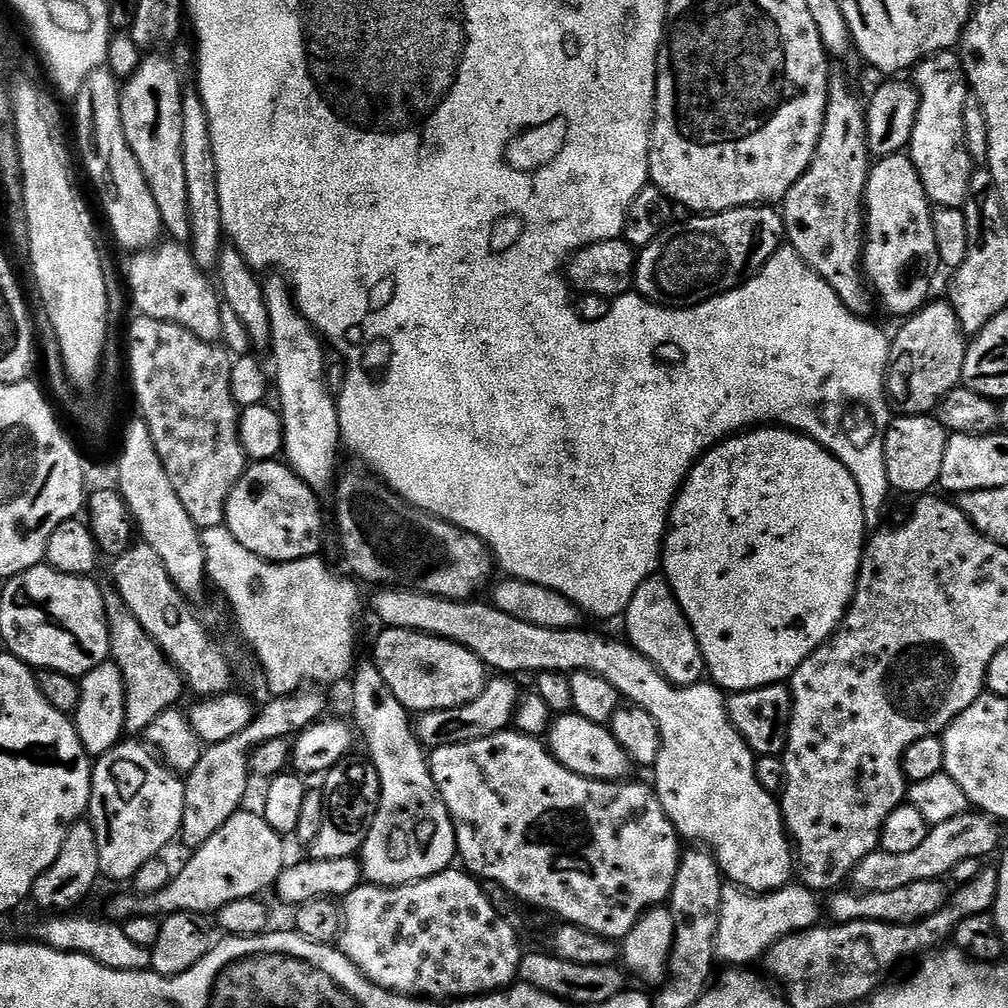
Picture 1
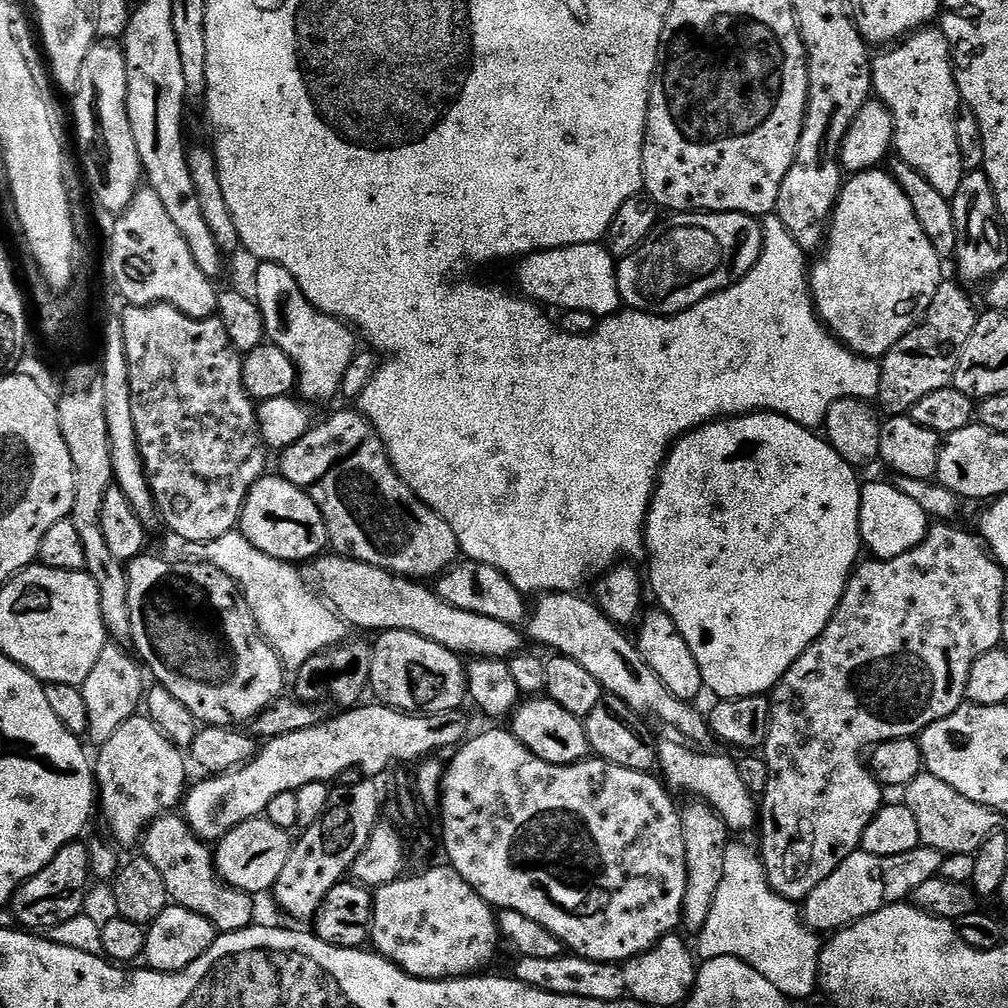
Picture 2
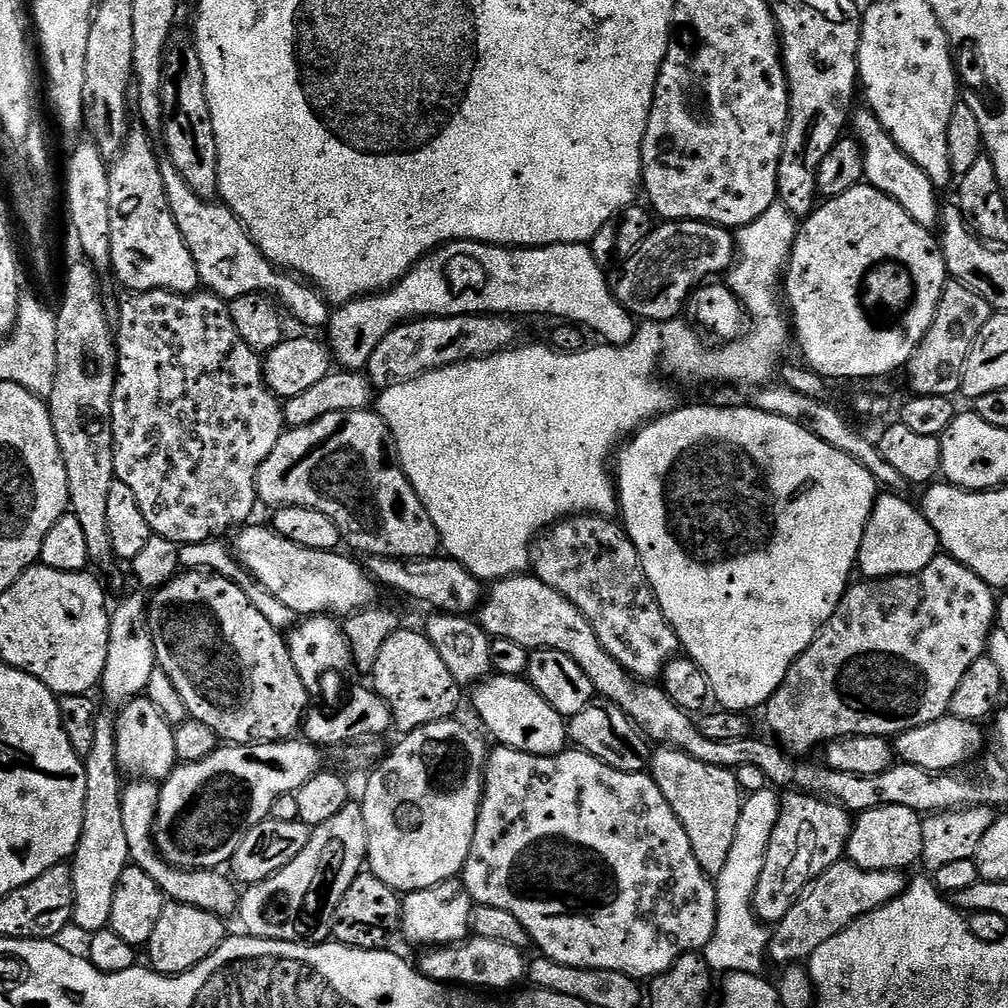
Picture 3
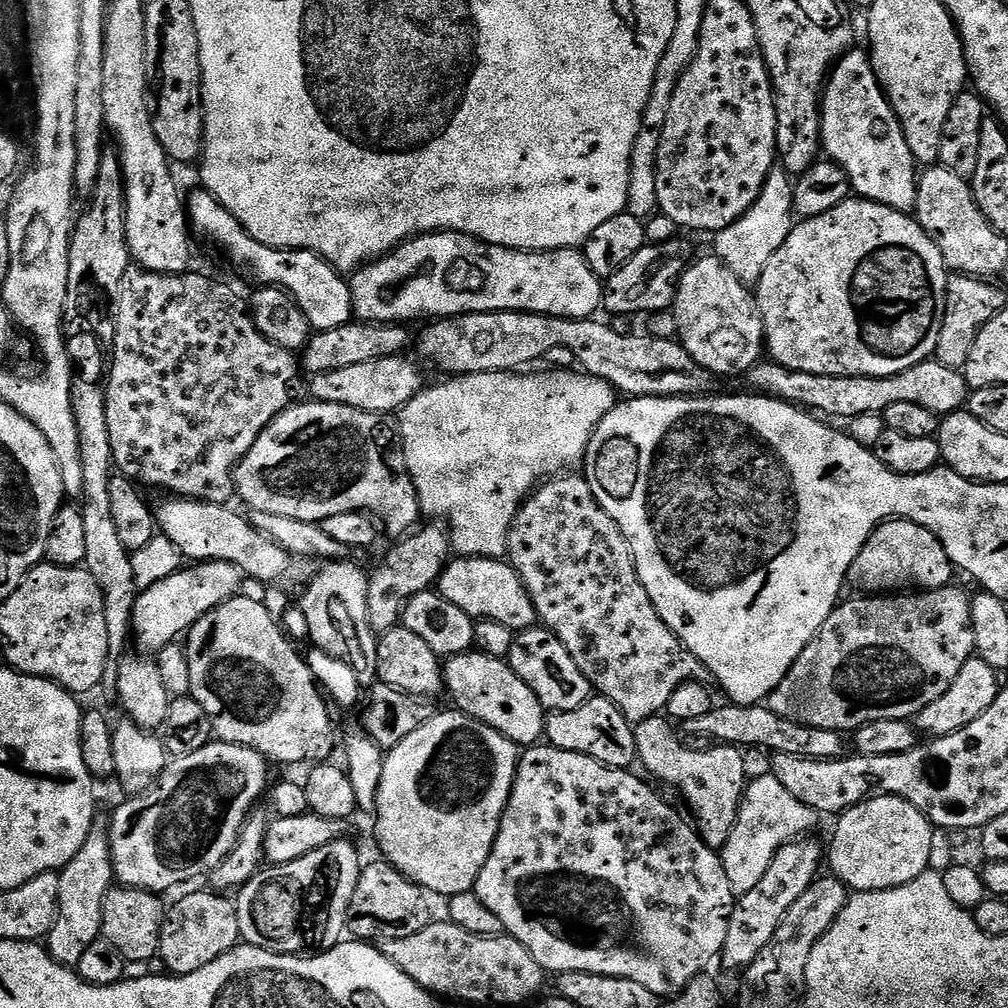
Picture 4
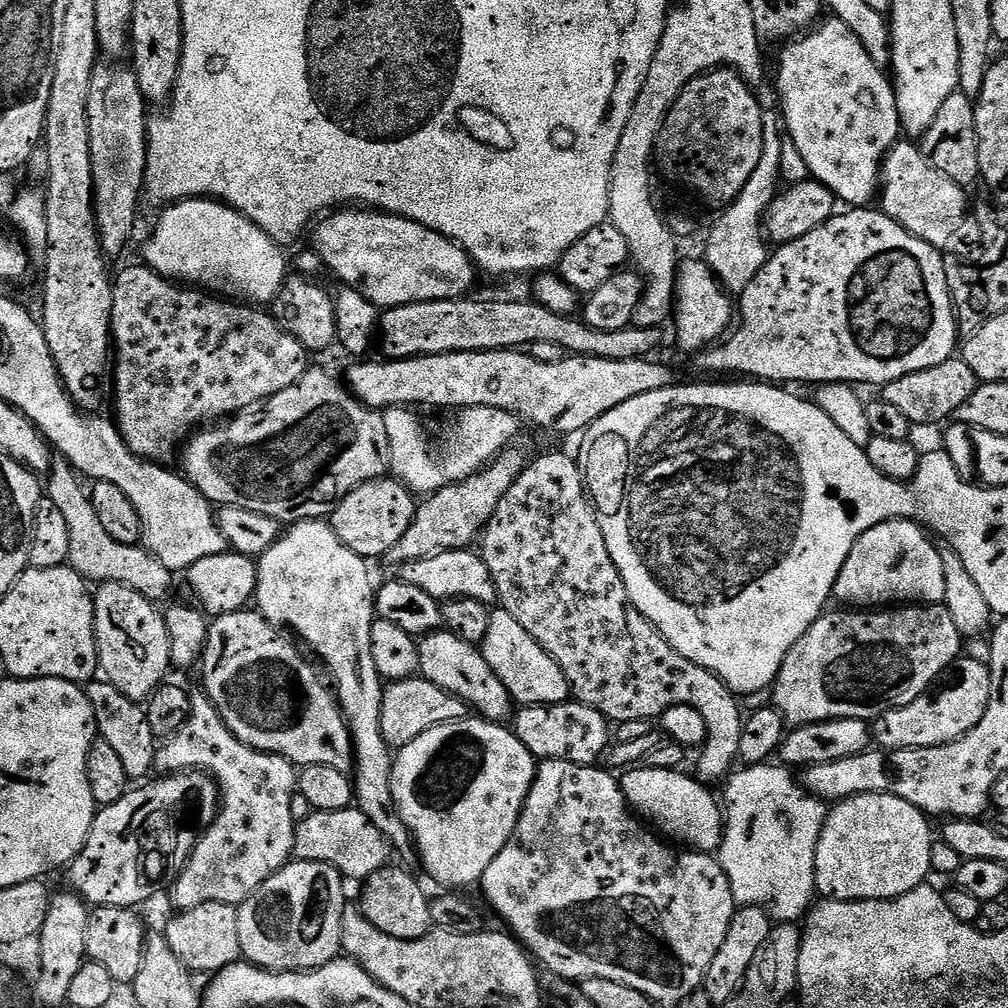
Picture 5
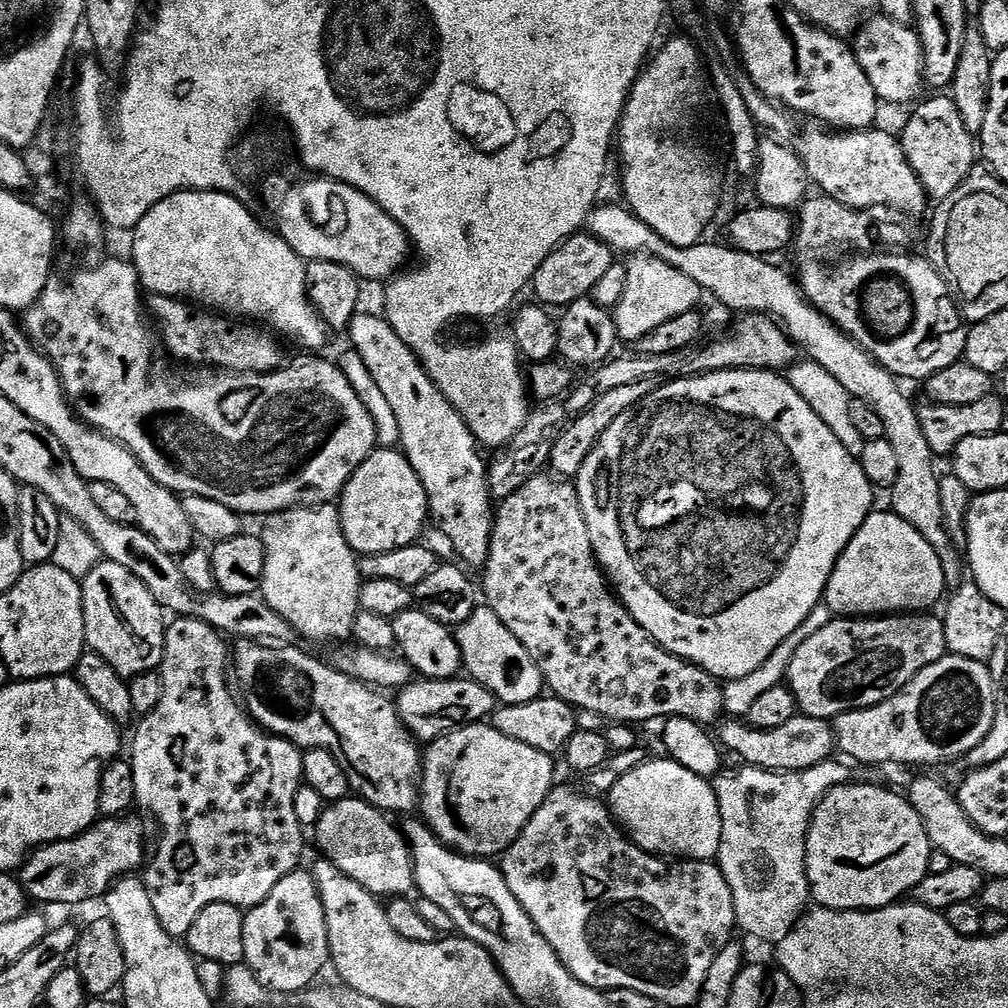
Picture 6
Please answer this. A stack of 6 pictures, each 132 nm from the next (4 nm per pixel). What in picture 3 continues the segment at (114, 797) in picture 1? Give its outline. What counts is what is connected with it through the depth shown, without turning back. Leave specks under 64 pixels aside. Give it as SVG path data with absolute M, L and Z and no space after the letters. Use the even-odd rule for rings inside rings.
M137 698L119 709L116 716L118 762L129 777L163 782L176 769L178 761L174 750L174 728L165 716L146 698Z

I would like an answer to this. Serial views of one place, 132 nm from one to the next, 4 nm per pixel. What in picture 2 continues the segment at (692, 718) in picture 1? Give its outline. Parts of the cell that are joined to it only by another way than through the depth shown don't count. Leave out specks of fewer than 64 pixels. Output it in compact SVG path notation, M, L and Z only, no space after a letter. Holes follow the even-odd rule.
M324 554L311 565L316 575L315 587L319 595L331 605L333 611L353 629L365 628L371 634L389 632L390 630L406 630L410 634L418 634L422 638L430 638L430 642L438 642L438 646L446 646L452 652L464 658L485 656L491 660L508 660L525 647L526 640L520 636L515 627L506 622L498 622L494 618L482 618L478 614L470 614L470 610L458 610L458 606L450 606L442 602L442 598L427 583L417 582L407 576L396 576L392 572L382 570L378 566L370 566L366 562L352 560L348 556ZM676 738L658 744L658 772L673 793L689 792L689 797L708 804L722 818L729 833L748 832L758 824L757 797L746 790L733 757L719 756L716 750L697 750Z

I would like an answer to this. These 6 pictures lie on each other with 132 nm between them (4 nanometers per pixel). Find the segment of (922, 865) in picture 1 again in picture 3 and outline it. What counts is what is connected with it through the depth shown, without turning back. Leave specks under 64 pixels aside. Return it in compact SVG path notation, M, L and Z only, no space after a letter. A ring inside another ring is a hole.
M847 858L838 861L796 897L794 906L771 929L767 959L781 966L807 961L822 942L830 942L834 934L850 926L859 916L870 914L901 896L906 887L904 876L903 871L862 870Z

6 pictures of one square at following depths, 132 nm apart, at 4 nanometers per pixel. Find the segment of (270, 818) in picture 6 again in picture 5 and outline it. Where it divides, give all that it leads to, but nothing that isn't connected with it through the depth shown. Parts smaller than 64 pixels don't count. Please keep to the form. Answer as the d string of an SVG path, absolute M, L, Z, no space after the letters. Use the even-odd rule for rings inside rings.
M196 690L196 693L194 691L191 693L190 707L185 715L184 723L157 747L156 768L164 774L187 772L189 770L207 772L208 775L216 781L216 786L220 790L220 807L215 818L212 820L212 823L200 833L184 869L179 872L175 882L170 885L172 904L174 906L173 909L183 910L186 908L193 908L194 906L202 906L203 904L231 904L233 906L238 906L247 898L247 896L254 894L254 890L258 890L258 886L262 886L262 882L266 882L266 878L270 878L275 872L282 870L293 859L294 853L292 851L292 846L294 844L294 837L296 836L298 821L290 814L290 802L294 798L294 794L298 791L297 765L290 763L284 756L274 756L271 752L260 752L257 748L251 748L250 746L243 744L243 742L224 725L222 718L218 714L218 710L208 701L208 698L204 695L203 691Z

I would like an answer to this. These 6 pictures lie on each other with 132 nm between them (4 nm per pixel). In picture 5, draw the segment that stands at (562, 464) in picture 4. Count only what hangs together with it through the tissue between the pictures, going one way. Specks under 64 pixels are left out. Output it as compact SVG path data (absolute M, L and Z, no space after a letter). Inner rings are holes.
M407 407L390 408L383 413L386 422L386 438L390 438L390 458L392 459L391 475L399 480L401 484L408 487L408 491L413 494L431 494L437 492L439 488L444 488L448 484L453 484L459 480L465 480L479 472L481 468L489 465L495 460L499 452L513 443L512 440L520 432L521 421L517 417L511 416L509 412L494 410L493 408L465 408L459 413L456 425L449 430L441 442L440 448L435 448L428 441L428 432L424 429L424 424L415 416L415 411Z

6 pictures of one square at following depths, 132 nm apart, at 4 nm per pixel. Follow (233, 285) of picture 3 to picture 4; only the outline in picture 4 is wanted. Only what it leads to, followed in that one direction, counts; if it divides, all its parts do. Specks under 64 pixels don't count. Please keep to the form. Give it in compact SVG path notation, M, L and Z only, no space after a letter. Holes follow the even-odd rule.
M203 190L187 193L186 211L188 222L193 233L196 232L208 244L213 244L220 252L228 255L228 260L236 268L244 268L244 272L255 283L270 288L281 288L295 302L298 310L306 314L306 322L316 332L334 330L338 326L349 323L353 319L352 289L349 281L344 281L339 271L326 263L318 254L310 250L297 248L271 248L254 238L250 238L247 230L226 210L212 194Z

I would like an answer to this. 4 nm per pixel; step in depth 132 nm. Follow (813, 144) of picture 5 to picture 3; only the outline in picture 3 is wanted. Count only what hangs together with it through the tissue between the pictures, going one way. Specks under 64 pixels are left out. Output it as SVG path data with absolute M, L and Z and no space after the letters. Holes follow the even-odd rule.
M870 110L863 111L857 111L851 117L850 128L851 131L856 131L854 139L864 152L864 180L894 202L898 202L898 206L902 206L902 210L906 210L906 214L910 214L920 226L929 230L935 229L939 225L942 211L942 200L936 197L939 196L938 190L932 185L930 178L926 178L926 174L922 174L922 170L918 170L918 166L914 166L914 162L906 158L906 154L902 154L894 138L886 134L882 122L878 122L875 114Z

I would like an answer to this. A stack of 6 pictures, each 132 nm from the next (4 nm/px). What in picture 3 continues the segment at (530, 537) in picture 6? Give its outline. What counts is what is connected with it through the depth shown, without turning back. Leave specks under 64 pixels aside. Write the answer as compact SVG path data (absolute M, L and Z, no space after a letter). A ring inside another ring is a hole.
M577 514L563 520L557 520L551 528L544 529L532 542L531 571L546 586L558 590L590 622L598 642L617 660L623 668L637 679L654 680L662 673L666 665L681 651L680 640L664 617L664 611L656 600L654 590L642 570L638 550L628 539L623 527L615 519L607 516ZM660 746L651 753L650 775L658 790L662 790L662 798L670 802L670 810L678 814L682 830L686 830L690 837L690 850L694 850L698 866L714 878L722 866L726 866L726 857L730 854L730 846L734 846L734 834L738 831L742 793L735 771L698 762L698 758L690 758L690 754L679 748Z

